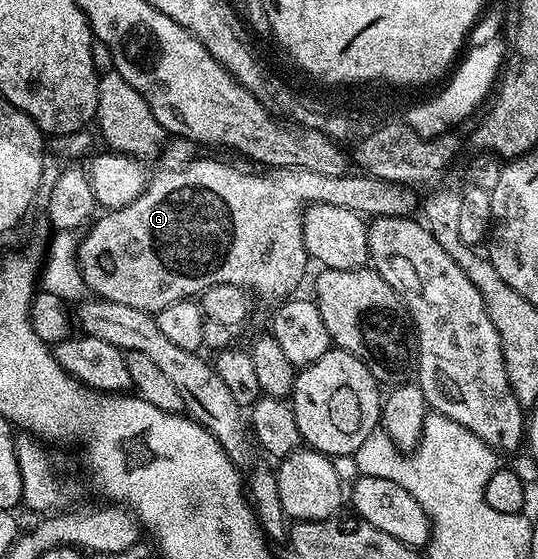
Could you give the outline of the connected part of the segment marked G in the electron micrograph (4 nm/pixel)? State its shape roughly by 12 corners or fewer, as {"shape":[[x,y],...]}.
{"shape":[[248,173],[148,178],[84,230],[102,301],[156,314],[207,287],[292,298],[306,206],[408,217],[412,188]]}

